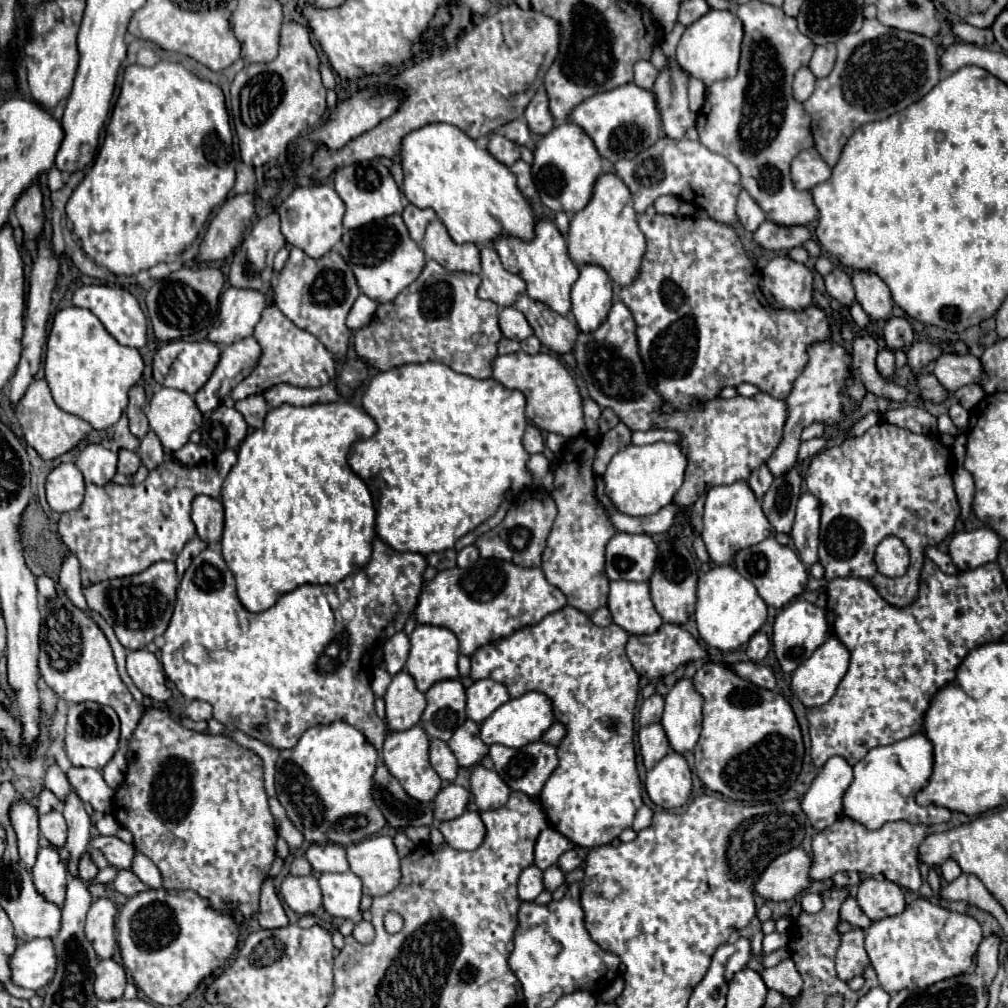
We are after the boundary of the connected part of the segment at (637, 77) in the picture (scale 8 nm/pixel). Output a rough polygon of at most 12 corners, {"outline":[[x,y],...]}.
{"outline":[[650,61],[634,65],[634,83],[642,89],[654,85],[658,69]]}

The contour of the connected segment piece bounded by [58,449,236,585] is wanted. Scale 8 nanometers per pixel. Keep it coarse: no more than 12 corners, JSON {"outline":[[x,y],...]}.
{"outline":[[232,449],[138,485],[86,485],[58,521],[82,585],[138,575],[196,535]]}

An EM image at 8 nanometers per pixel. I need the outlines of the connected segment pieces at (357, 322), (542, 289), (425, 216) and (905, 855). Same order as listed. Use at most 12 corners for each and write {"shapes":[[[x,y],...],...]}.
{"shapes":[[[360,295],[348,313],[352,331],[364,329],[378,301]],[[554,221],[534,237],[500,235],[502,265],[526,281],[534,301],[570,311],[578,267]],[[406,205],[402,219],[412,239],[420,243],[428,223],[436,219],[432,209]],[[842,817],[812,841],[812,879],[838,871],[922,885],[928,825]]]}

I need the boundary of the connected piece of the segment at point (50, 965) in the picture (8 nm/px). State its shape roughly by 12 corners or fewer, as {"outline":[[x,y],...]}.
{"outline":[[52,939],[18,945],[8,961],[14,985],[34,991],[56,969]]}

